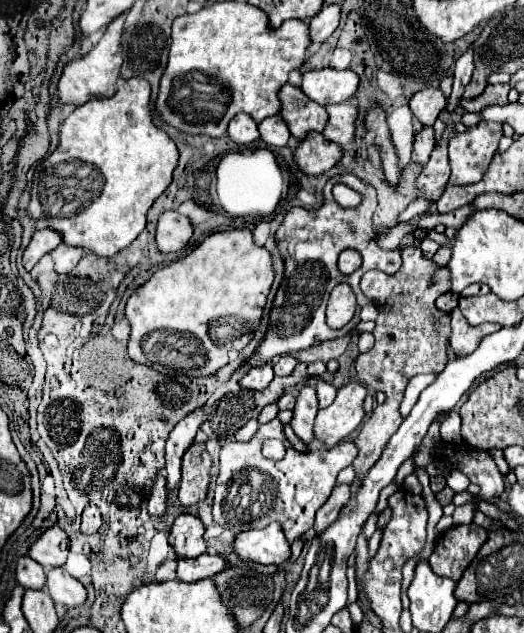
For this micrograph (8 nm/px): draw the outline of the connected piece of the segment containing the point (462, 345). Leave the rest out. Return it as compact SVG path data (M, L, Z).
M459 309L451 311L451 345L455 349L455 353L473 353L479 347L479 341L485 335L491 335L495 331L499 331L501 327L495 323L485 323L485 325L469 325L467 319L461 315Z

